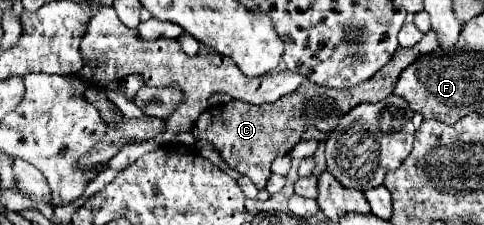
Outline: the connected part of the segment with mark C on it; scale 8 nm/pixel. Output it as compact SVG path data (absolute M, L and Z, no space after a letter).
M429 30L423 34L423 38L417 42L417 46L409 46L409 48L399 46L395 50L393 58L373 78L369 78L353 88L345 88L345 90L327 88L327 86L319 86L319 84L307 80L301 88L295 90L295 94L301 98L301 106L295 106L295 108L293 106L285 108L285 106L281 106L281 102L273 102L273 104L265 104L265 106L251 106L241 100L231 100L227 104L211 106L197 118L197 122L191 128L191 134L195 136L195 140L211 142L233 170L237 170L243 176L249 176L253 180L253 184L259 190L263 190L271 176L271 162L277 156L289 154L309 126L317 126L317 130L321 130L321 132L335 130L341 116L345 116L351 108L355 108L363 102L377 102L377 100L383 100L385 96L389 96L397 84L401 70L405 66L409 66L417 56L429 54L435 48L439 48L439 36L433 34L433 30Z

